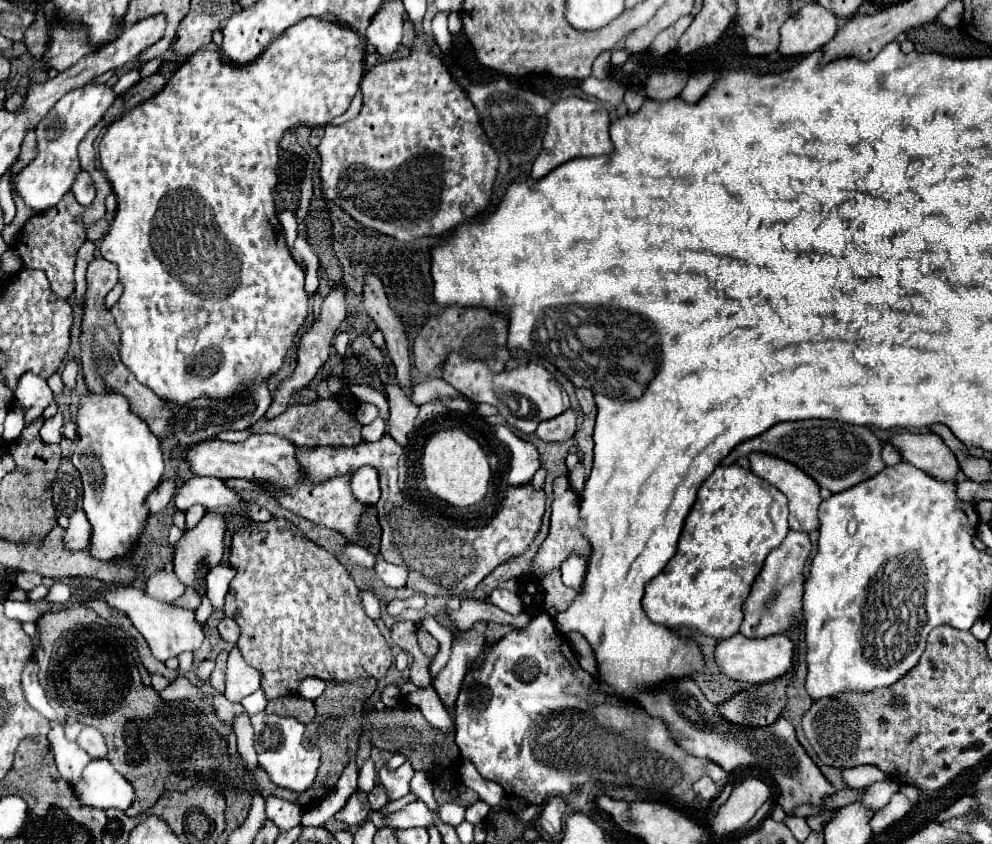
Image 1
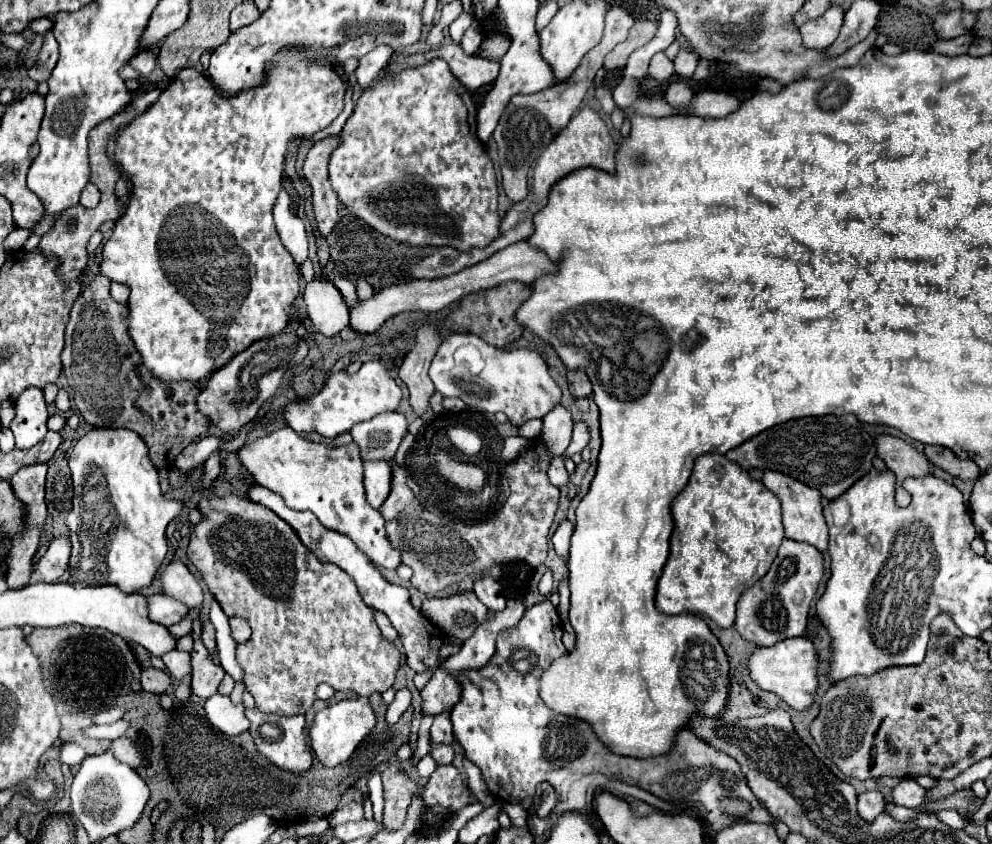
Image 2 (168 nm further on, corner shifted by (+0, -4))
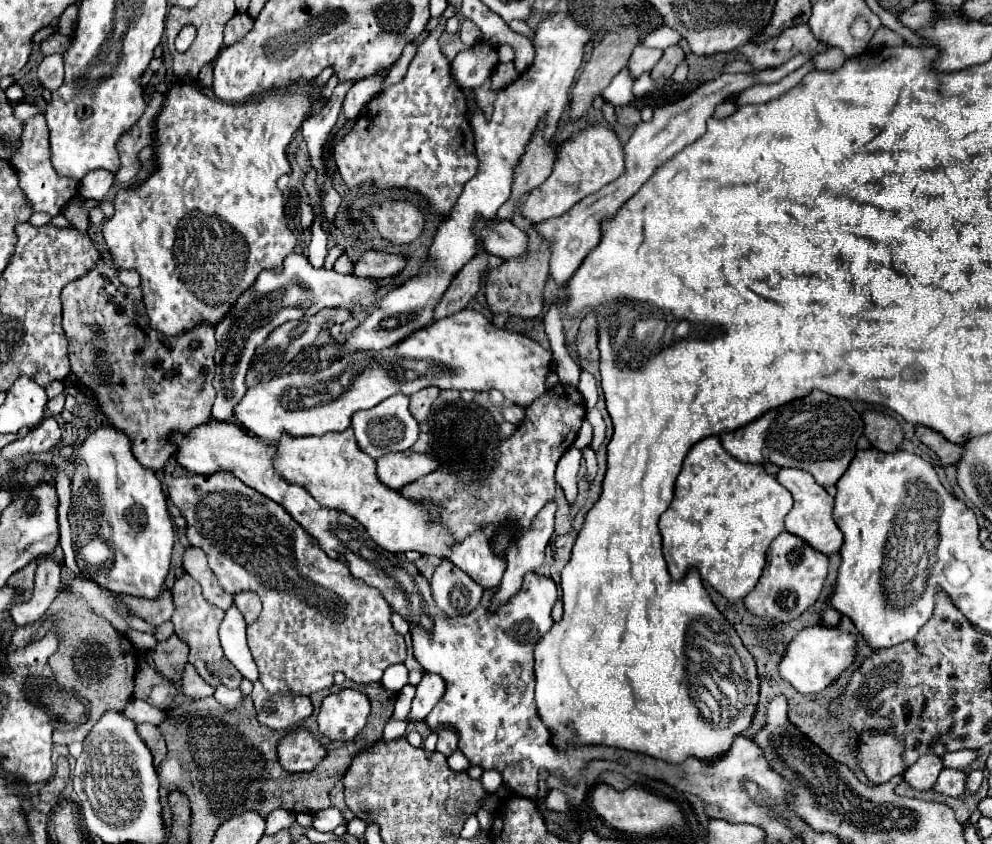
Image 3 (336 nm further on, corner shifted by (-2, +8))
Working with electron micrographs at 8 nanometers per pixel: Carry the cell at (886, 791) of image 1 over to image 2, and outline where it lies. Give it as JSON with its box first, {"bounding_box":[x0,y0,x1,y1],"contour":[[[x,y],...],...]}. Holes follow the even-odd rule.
{"bounding_box":[893,780,925,808],"contour":[[[901,780],[895,788],[893,788],[893,802],[905,808],[917,808],[923,804],[925,798],[925,788],[921,788],[915,780]]]}

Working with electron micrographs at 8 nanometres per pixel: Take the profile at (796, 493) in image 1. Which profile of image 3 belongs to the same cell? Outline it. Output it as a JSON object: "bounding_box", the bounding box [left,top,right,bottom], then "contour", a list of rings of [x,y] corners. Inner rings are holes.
{"bounding_box":[777,468,843,556],"contour":[[[781,468],[777,474],[777,480],[781,486],[785,486],[791,494],[793,494],[793,508],[791,512],[785,516],[785,530],[799,536],[801,540],[805,540],[813,550],[831,556],[835,552],[841,550],[843,544],[843,534],[837,528],[835,520],[833,520],[833,496],[829,496],[825,492],[823,486],[819,486],[815,482],[815,478],[803,470],[793,470],[793,468]]]}

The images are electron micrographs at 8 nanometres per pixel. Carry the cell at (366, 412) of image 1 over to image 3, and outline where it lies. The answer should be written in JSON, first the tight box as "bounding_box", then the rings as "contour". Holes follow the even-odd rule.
{"bounding_box":[353,396,419,458],"contour":[[[391,396],[391,398],[383,400],[381,404],[377,404],[375,408],[355,412],[353,430],[355,430],[355,438],[357,438],[359,448],[373,458],[381,458],[391,452],[405,452],[419,438],[419,424],[415,422],[415,418],[409,412],[409,398],[405,400],[401,396]]]}

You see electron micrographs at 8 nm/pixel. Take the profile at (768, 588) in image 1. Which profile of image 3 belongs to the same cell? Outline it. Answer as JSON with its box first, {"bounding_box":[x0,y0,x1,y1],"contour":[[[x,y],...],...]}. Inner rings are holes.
{"bounding_box":[745,532,829,620],"contour":[[[781,532],[767,550],[767,564],[759,578],[759,584],[745,596],[745,606],[749,612],[757,616],[769,616],[777,620],[793,620],[801,616],[809,606],[813,606],[823,590],[823,582],[827,576],[829,558],[821,552],[815,552],[801,538]]]}

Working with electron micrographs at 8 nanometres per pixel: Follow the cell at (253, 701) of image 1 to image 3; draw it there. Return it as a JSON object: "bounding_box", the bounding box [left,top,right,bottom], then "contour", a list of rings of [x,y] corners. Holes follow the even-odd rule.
{"bounding_box":[219,608,257,682],"contour":[[[229,608],[221,626],[219,626],[219,638],[223,652],[227,660],[251,682],[257,680],[257,666],[253,662],[253,656],[247,646],[245,638],[245,620],[237,608]]]}

